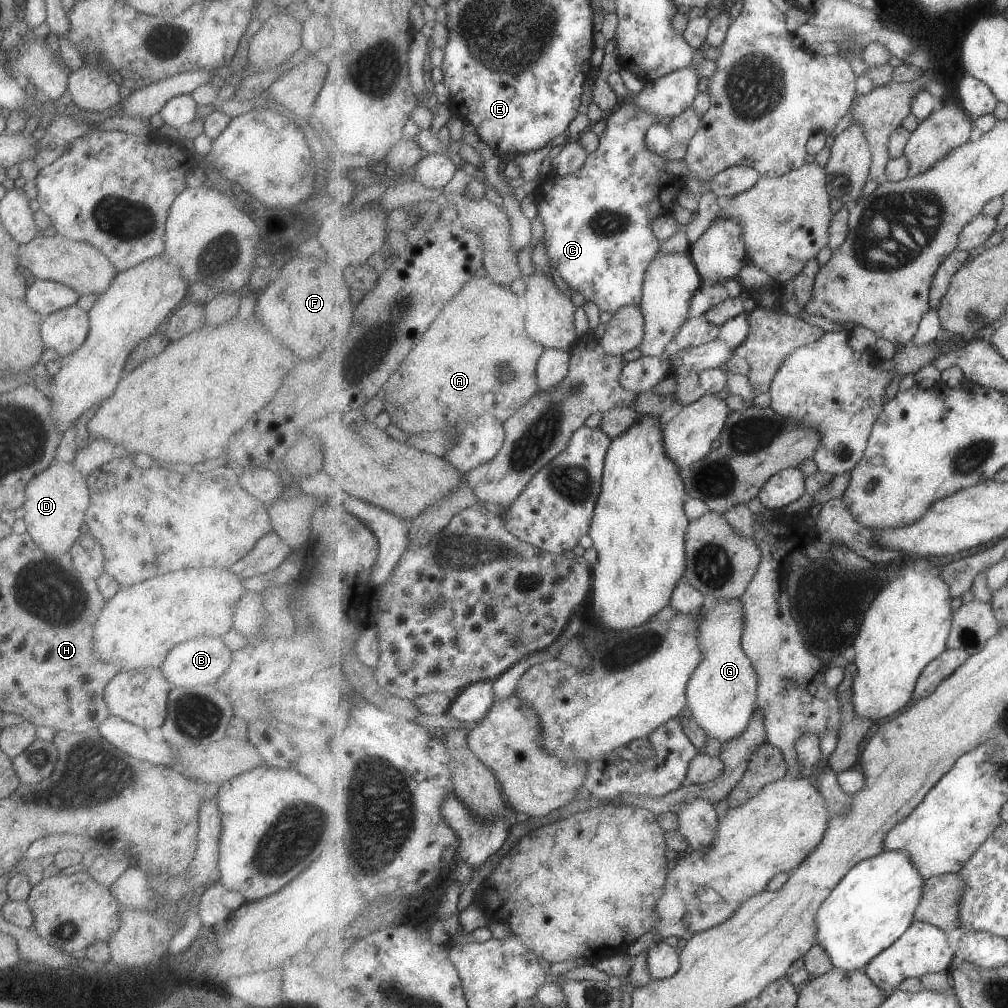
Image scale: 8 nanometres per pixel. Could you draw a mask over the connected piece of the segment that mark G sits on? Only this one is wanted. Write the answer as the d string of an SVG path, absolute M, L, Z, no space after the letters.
M741 599L719 600L714 605L704 606L701 622L701 648L705 652L705 660L696 669L688 684L688 708L692 718L707 736L722 744L731 742L737 736L743 736L749 728L757 708L757 670L752 660L748 658L742 646L742 637L745 631L745 610Z

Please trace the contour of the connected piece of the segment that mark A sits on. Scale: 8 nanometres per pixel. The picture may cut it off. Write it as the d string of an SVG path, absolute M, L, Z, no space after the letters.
M490 277L474 278L443 308L423 340L385 384L377 399L383 402L402 432L413 436L459 426L463 418L493 414L501 422L523 410L538 393L538 363L546 349L529 335L521 312L519 294Z

